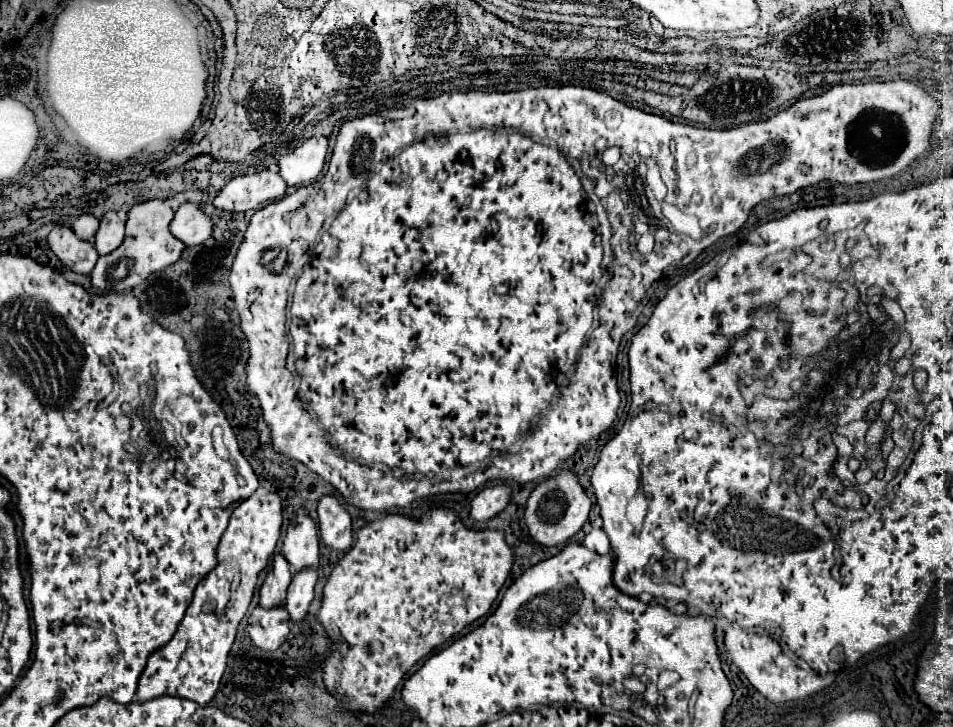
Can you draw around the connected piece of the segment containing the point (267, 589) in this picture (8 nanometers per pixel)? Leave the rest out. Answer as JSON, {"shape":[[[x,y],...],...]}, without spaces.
{"shape":[[[283,554],[273,556],[273,566],[269,574],[265,576],[261,588],[259,588],[259,606],[263,608],[275,608],[285,602],[287,586],[291,584],[291,564],[283,558]]]}

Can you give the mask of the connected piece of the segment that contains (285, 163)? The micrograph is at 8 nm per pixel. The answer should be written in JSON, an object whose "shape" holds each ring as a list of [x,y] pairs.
{"shape":[[[313,136],[279,160],[281,178],[291,188],[309,184],[321,174],[325,166],[325,156],[327,156],[327,138]]]}

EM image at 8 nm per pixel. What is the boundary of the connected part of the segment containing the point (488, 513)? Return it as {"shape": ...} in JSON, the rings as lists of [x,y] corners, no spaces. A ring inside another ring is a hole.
{"shape":[[[495,484],[483,488],[471,502],[471,518],[475,522],[485,522],[497,516],[509,502],[511,488],[507,484]]]}

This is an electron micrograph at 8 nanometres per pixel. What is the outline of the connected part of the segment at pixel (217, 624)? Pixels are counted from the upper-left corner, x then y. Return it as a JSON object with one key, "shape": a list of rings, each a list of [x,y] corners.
{"shape":[[[257,488],[255,494],[251,494],[247,500],[243,500],[233,510],[229,526],[227,526],[227,530],[221,538],[221,544],[219,544],[219,552],[217,552],[219,564],[195,588],[195,596],[185,612],[185,618],[179,624],[179,630],[175,632],[171,642],[167,642],[167,646],[163,646],[151,654],[147,668],[143,670],[143,674],[139,678],[139,688],[137,688],[139,702],[145,702],[145,700],[157,698],[157,696],[165,696],[165,694],[193,700],[199,706],[207,706],[213,700],[213,696],[219,688],[219,680],[227,668],[227,656],[229,656],[229,650],[233,646],[237,626],[251,604],[257,576],[267,566],[267,560],[273,554],[279,536],[281,536],[281,498],[275,492],[269,492],[267,488]]]}

